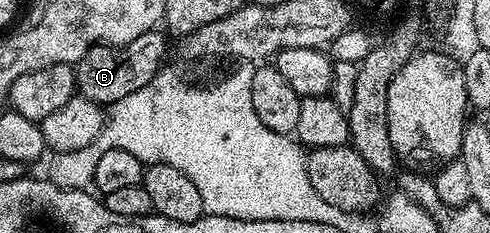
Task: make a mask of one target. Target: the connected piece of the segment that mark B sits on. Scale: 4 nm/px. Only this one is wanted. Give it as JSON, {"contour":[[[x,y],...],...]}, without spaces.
{"contour":[[[156,29],[141,33],[137,41],[129,41],[123,47],[100,45],[89,48],[75,67],[78,94],[94,103],[110,105],[121,101],[121,97],[129,97],[129,93],[137,93],[141,85],[149,85],[149,81],[153,81],[153,77],[157,77],[157,73],[163,70],[163,58],[167,53],[169,55],[166,38],[168,36],[162,30]]]}

